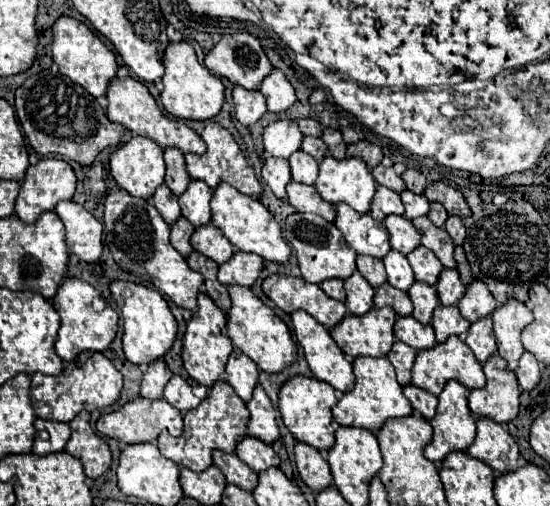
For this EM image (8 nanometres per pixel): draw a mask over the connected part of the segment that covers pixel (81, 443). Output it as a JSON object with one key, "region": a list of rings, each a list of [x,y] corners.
{"region":[[[82,410],[72,422],[72,436],[66,444],[66,452],[76,456],[82,466],[84,466],[84,474],[88,478],[98,478],[100,474],[104,474],[110,468],[112,456],[110,456],[110,448],[106,444],[104,438],[100,438],[92,426],[90,426],[90,414],[86,410]]]}

